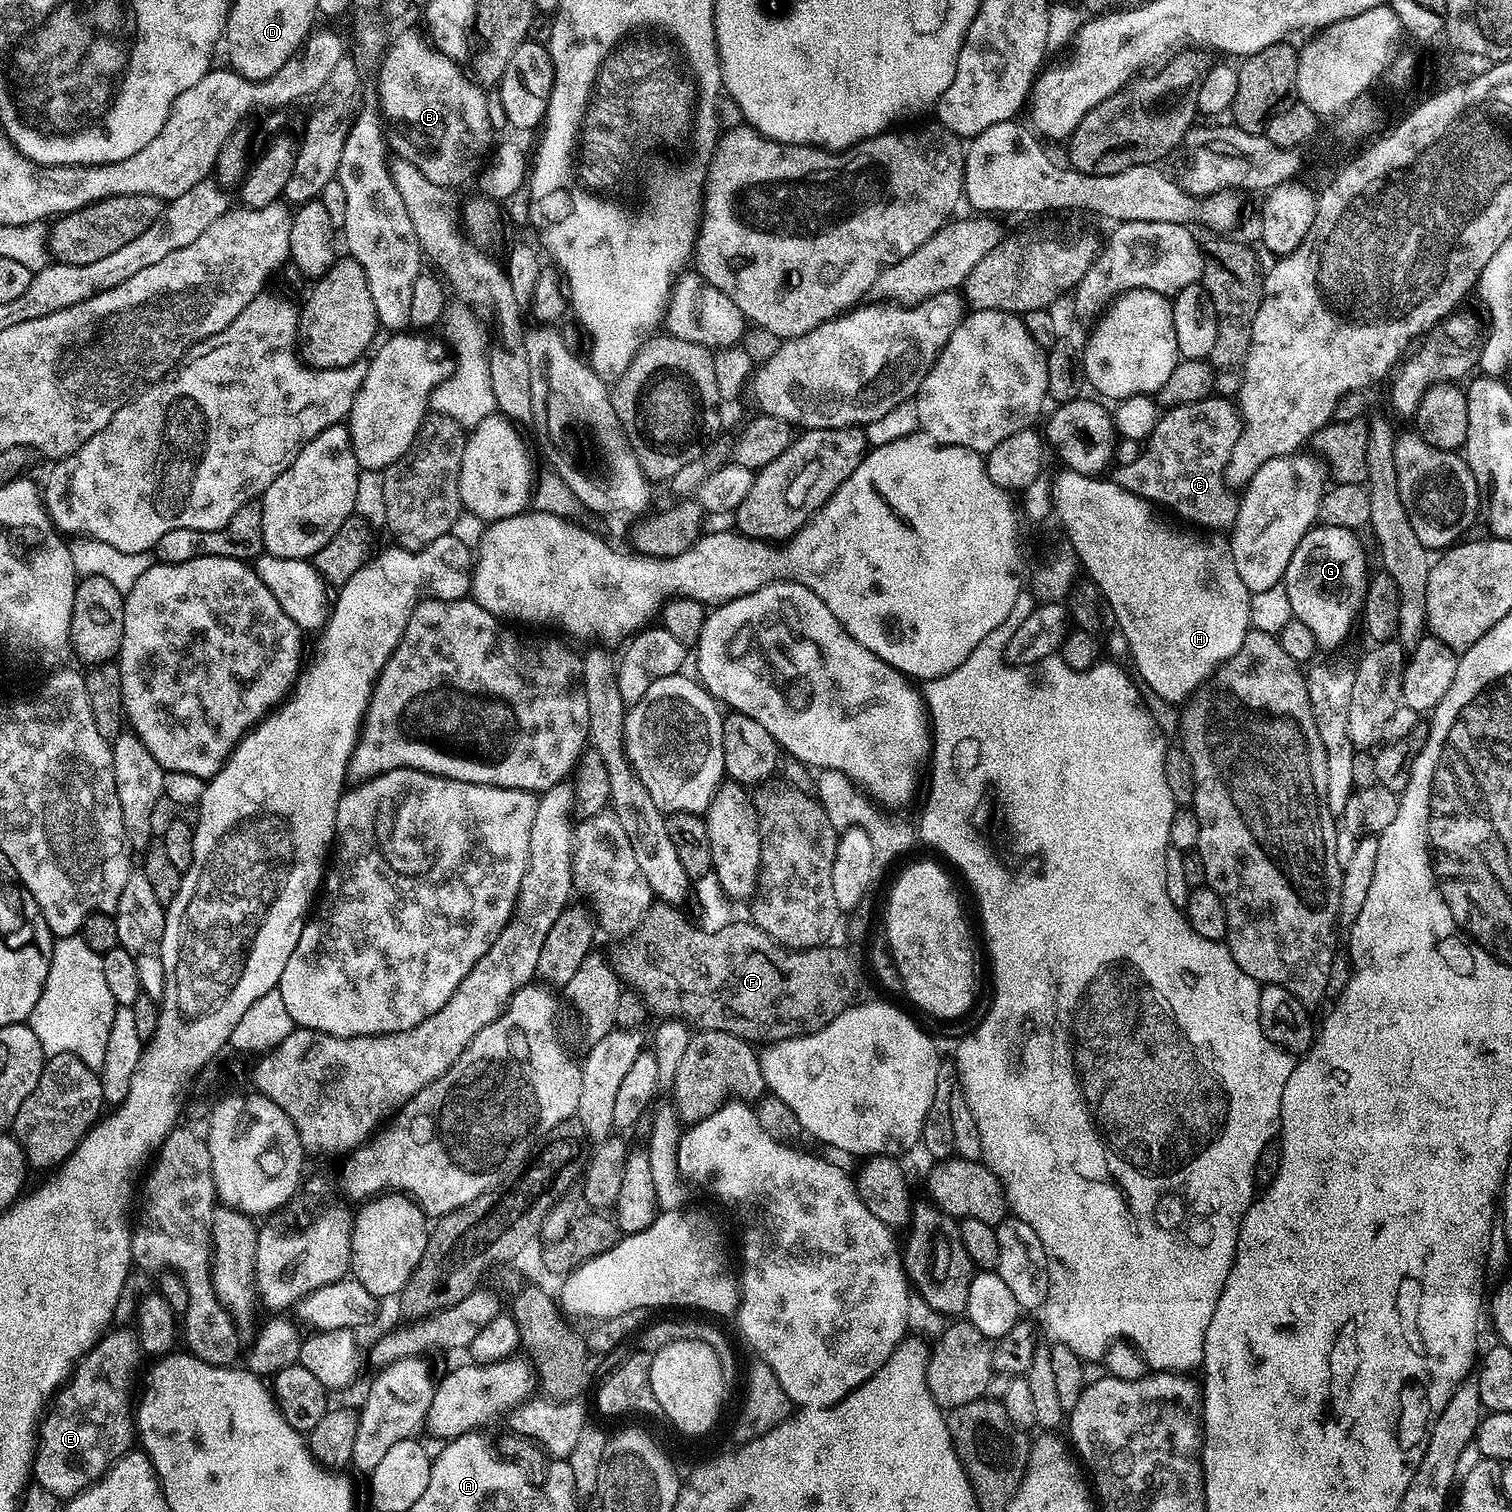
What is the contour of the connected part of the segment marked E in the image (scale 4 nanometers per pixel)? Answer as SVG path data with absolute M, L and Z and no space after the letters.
M118 1326L107 1334L101 1336L100 1341L93 1346L84 1356L81 1356L76 1367L72 1369L72 1375L64 1381L62 1387L51 1397L50 1403L47 1405L46 1411L43 1413L42 1419L38 1424L38 1439L34 1445L34 1455L32 1458L31 1475L34 1477L35 1483L41 1488L50 1490L50 1494L61 1498L71 1498L83 1492L85 1488L95 1484L120 1457L125 1456L134 1444L134 1394L132 1396L130 1390L132 1388L132 1375L136 1372L136 1363L142 1359L140 1344L136 1340L135 1331L128 1326Z

